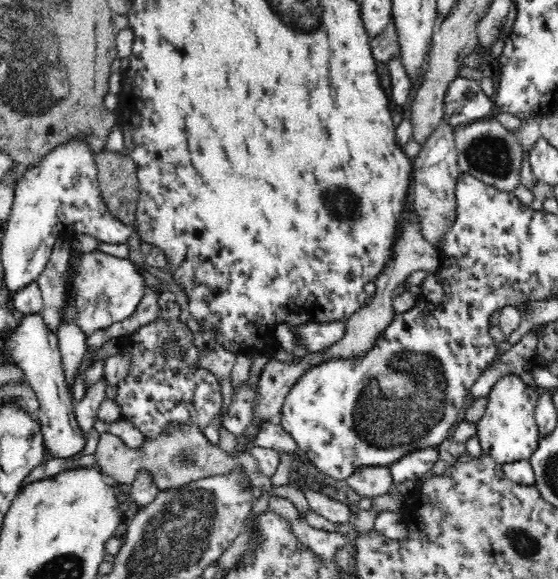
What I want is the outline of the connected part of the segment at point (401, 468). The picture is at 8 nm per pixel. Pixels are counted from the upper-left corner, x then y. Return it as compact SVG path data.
M429 448L429 450L417 450L407 454L401 462L395 462L389 466L393 474L393 482L403 482L403 480L413 480L419 482L427 472L431 472L433 464L439 460L439 448Z

